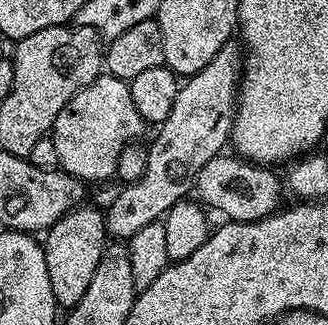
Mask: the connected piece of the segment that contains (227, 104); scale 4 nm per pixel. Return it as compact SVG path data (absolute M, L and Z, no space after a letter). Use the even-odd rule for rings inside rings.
M229 42L213 54L213 62L209 62L209 66L180 83L169 118L158 125L156 132L159 133L147 148L145 174L131 184L123 184L120 192L112 198L111 205L105 208L103 225L107 228L108 237L127 242L145 226L162 221L173 205L192 191L201 166L228 147L231 127L235 124L235 105L244 59L240 45Z

